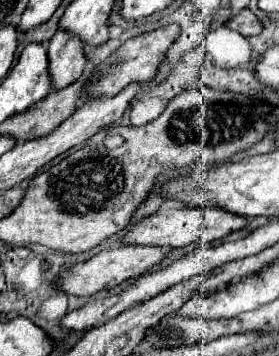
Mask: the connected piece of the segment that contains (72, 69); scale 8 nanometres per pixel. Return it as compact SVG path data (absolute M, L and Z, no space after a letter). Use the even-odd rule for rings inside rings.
M58 30L50 40L48 62L52 70L52 90L62 90L72 82L78 82L86 64L84 44L72 34Z

